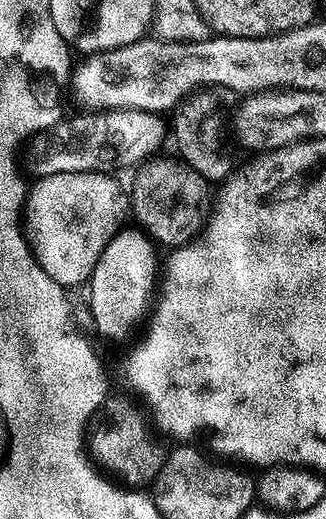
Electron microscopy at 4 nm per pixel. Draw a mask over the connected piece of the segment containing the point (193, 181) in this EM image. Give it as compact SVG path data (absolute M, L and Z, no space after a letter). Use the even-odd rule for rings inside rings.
M150 158L136 169L137 177L133 180L131 188L131 216L138 225L158 245L166 244L169 250L182 248L185 244L192 244L203 230L185 230L197 222L197 204L203 196L204 177L199 175L191 166L180 158L173 160L157 160ZM161 243L161 244L160 244Z

